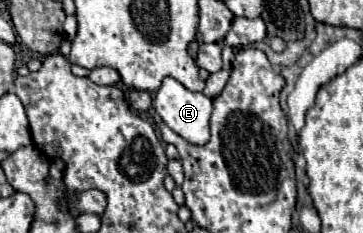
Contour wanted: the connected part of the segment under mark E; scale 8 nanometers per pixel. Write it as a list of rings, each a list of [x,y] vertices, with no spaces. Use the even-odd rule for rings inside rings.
[[[165,77],[161,89],[155,93],[153,109],[161,115],[169,129],[193,145],[209,141],[211,99],[203,93],[193,93],[173,77]]]

